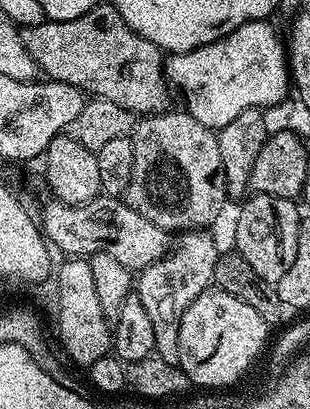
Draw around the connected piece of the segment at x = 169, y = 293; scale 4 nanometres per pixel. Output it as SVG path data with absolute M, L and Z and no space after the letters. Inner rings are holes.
M207 230L184 231L167 255L150 264L137 276L137 294L141 298L141 306L145 306L153 322L154 355L165 358L165 362L170 364L179 363L179 331L185 310L202 292L212 287L215 279L215 264L219 261L221 248L215 245L209 233Z

